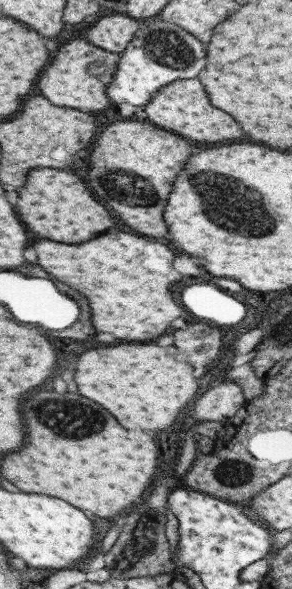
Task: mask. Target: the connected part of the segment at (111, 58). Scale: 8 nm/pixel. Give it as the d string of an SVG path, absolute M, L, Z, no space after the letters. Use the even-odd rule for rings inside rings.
M87 39L71 40L58 51L59 53L52 56L51 65L45 67L39 75L37 85L39 85L41 95L59 107L71 107L71 109L96 114L107 109L110 106L111 99L108 97L106 89L112 82L120 55L104 51ZM97 65L105 65L105 73L93 77L89 73L89 69L97 67Z

